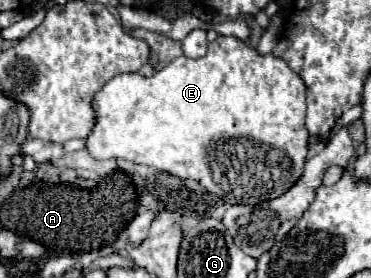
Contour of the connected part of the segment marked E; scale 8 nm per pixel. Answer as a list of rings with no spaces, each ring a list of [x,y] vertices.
[[[218,36],[204,58],[190,60],[180,56],[150,78],[138,72],[114,76],[92,96],[92,108],[96,116],[94,130],[84,142],[96,160],[130,160],[134,164],[154,166],[178,178],[198,180],[208,192],[230,198],[234,204],[272,200],[284,194],[302,176],[308,152],[308,132],[304,128],[306,86],[282,58],[272,54],[258,56],[254,48],[248,48],[242,40],[232,36]]]

